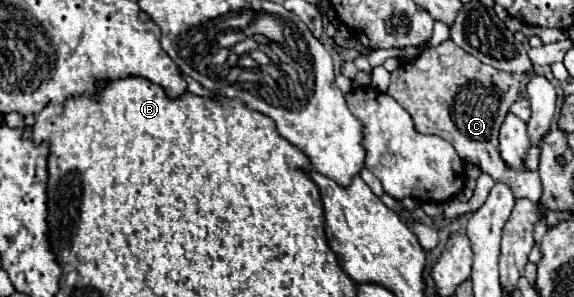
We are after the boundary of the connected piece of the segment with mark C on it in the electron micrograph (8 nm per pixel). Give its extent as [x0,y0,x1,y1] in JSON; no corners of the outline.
[387,39,543,203]

